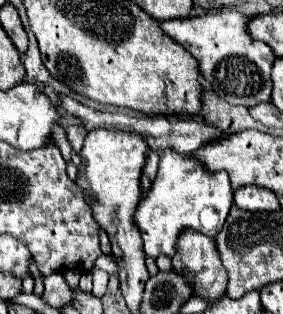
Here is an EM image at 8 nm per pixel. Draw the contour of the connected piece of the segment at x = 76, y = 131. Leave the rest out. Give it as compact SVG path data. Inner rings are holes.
M69 126L67 128L67 138L69 138L69 144L71 144L73 152L77 152L77 154L81 152L85 136L87 136L87 130L83 126Z

